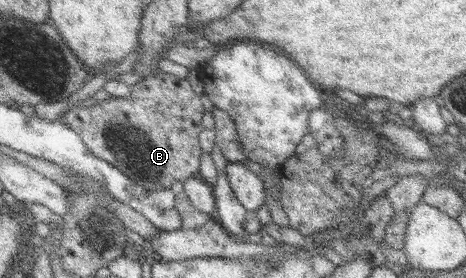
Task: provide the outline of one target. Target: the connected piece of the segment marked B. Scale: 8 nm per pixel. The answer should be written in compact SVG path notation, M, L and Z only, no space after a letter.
M158 71L154 77L148 76L141 83L136 83L129 88L130 97L126 99L112 96L91 107L80 105L80 107L66 111L62 120L82 139L90 156L96 156L111 163L144 189L150 191L171 189L176 181L183 182L191 177L198 177L200 158L203 153L199 143L199 135L204 129L202 118L205 109L200 97L189 85L188 79Z

